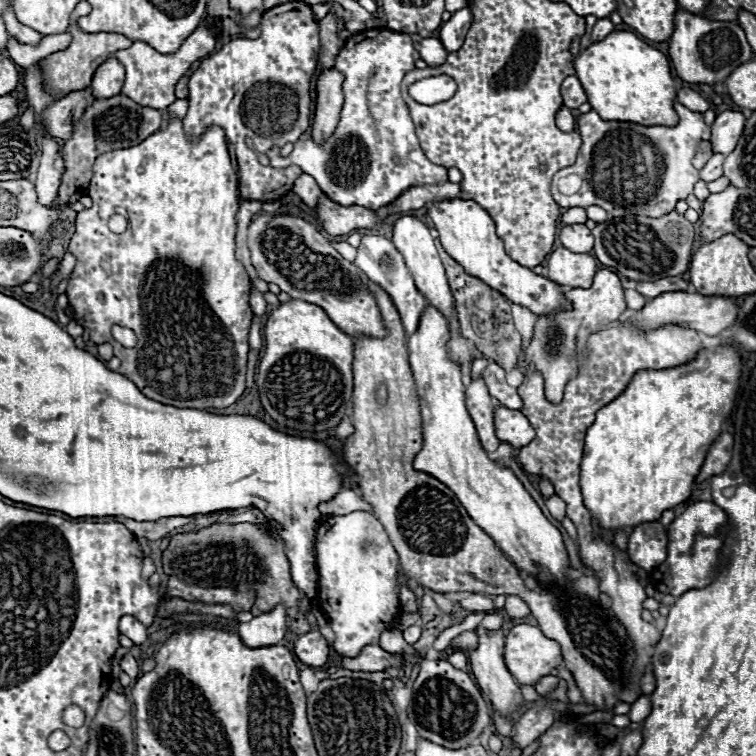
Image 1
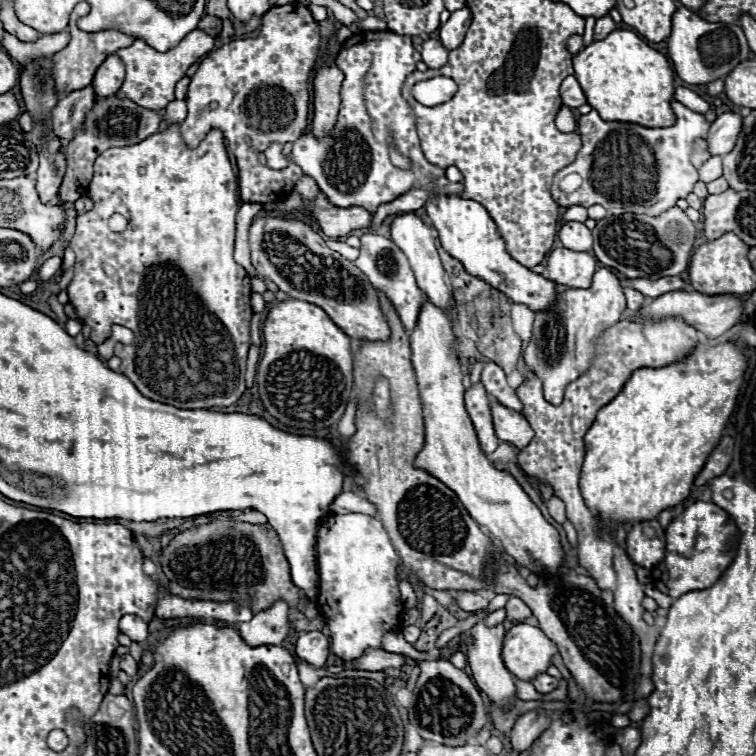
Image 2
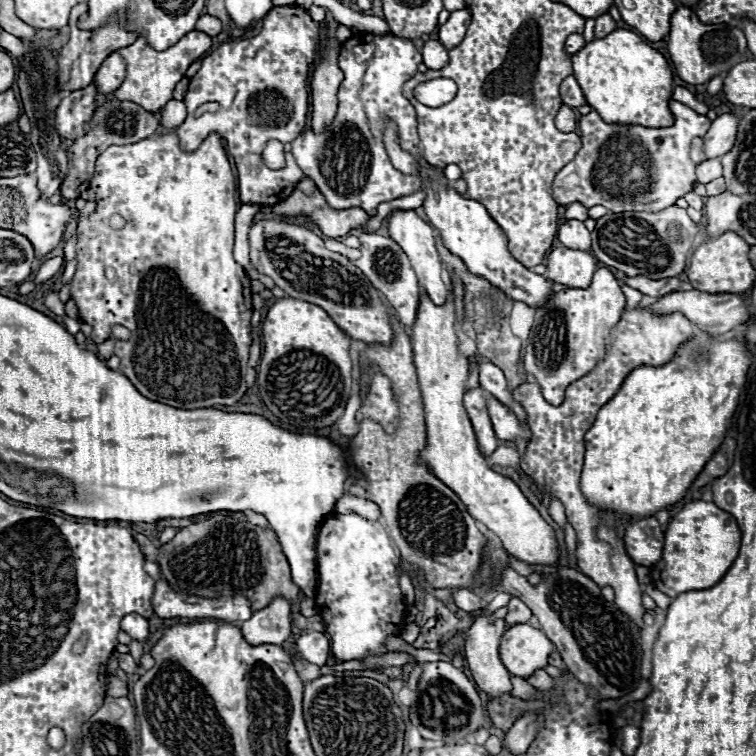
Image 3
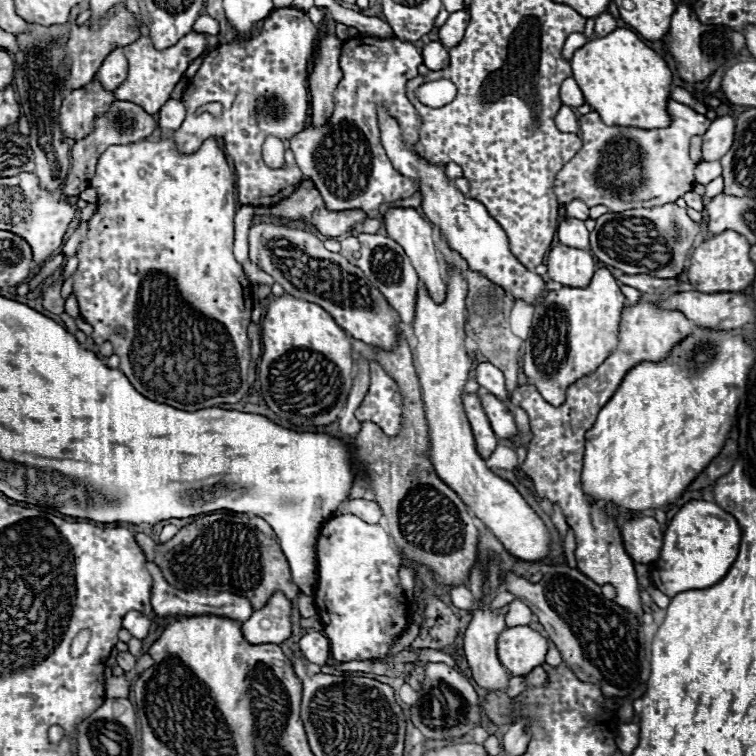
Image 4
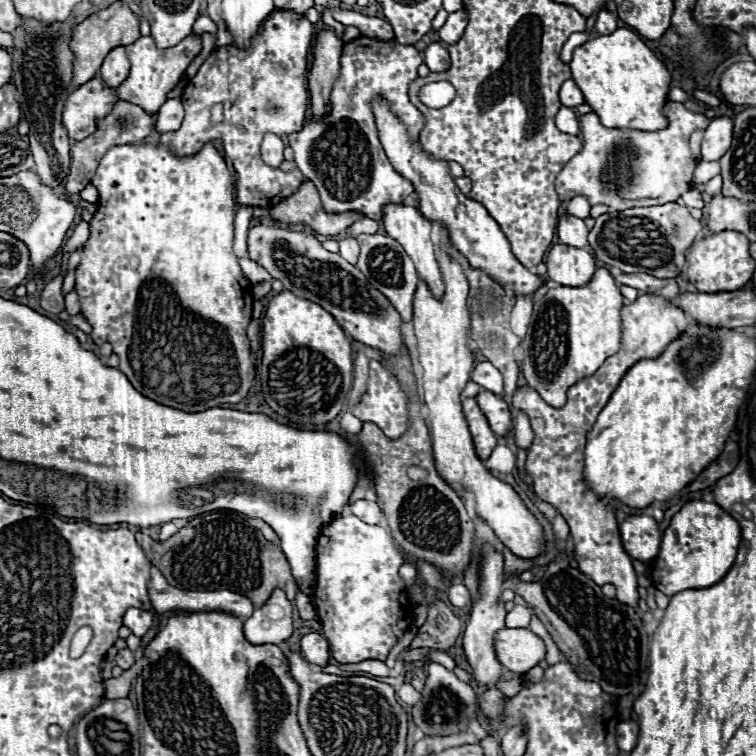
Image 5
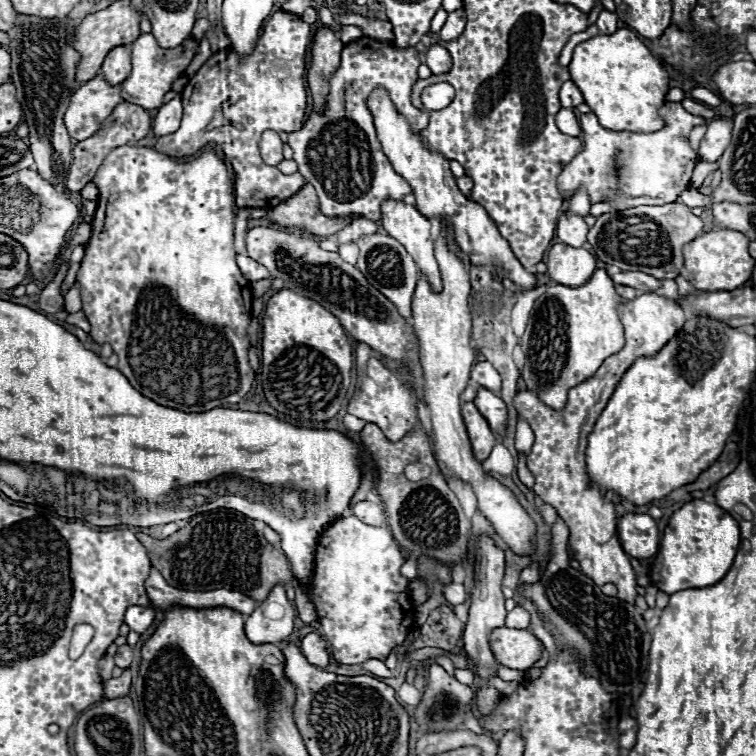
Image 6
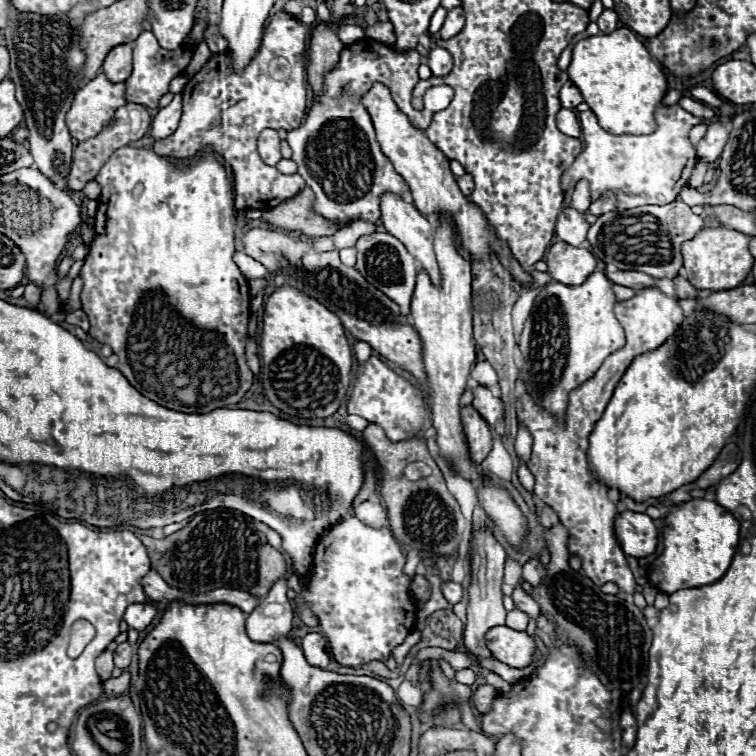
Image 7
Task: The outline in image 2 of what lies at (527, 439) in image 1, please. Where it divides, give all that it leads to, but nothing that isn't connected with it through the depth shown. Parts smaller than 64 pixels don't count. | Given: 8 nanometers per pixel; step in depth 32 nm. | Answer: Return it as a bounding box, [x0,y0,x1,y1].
[490,398,534,450]

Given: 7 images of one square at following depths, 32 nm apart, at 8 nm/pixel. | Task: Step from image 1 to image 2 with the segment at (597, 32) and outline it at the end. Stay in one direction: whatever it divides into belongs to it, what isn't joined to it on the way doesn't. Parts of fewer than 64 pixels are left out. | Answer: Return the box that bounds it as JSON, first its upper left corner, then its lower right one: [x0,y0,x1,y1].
[594,16,616,40]

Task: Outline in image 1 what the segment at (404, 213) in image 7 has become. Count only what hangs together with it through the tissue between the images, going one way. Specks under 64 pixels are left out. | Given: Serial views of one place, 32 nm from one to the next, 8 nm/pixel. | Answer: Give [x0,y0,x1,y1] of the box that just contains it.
[392,216,472,364]

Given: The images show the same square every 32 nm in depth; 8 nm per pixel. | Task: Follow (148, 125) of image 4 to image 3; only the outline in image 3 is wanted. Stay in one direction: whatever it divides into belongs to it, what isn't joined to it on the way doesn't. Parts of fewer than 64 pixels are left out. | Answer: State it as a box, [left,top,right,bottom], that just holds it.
[62,100,160,200]

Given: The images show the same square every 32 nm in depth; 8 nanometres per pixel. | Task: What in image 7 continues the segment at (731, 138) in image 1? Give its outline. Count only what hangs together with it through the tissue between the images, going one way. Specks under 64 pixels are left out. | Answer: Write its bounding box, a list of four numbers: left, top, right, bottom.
[696,122,728,162]

